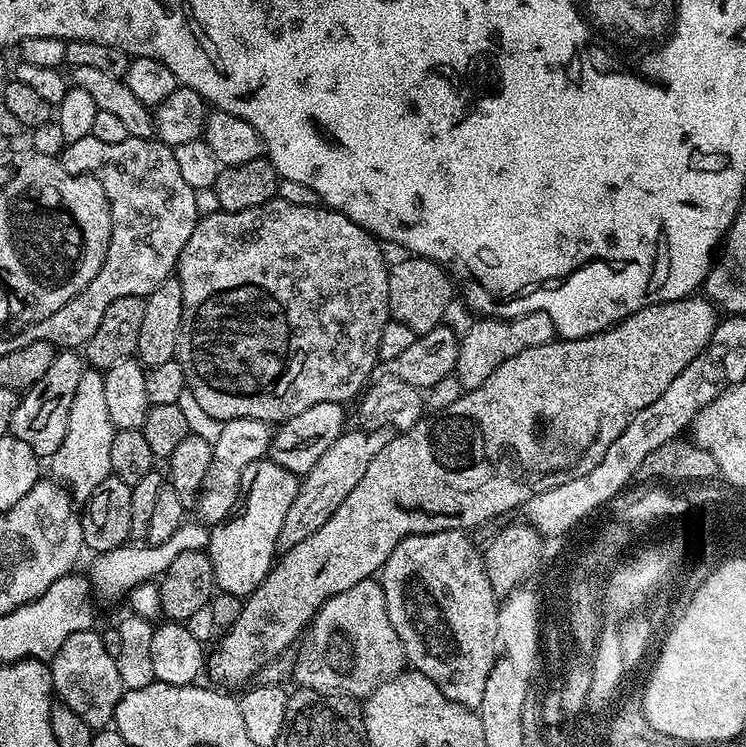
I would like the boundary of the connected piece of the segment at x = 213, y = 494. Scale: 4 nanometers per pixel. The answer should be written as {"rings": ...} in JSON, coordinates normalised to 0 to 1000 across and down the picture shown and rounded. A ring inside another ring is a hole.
{"rings":[[[319,560],[318,562],[299,564],[298,581],[292,581],[292,592],[284,597],[282,627],[276,636],[273,636],[273,643],[269,648],[272,656],[265,664],[265,671],[268,669],[265,683],[269,688],[267,688],[267,692],[273,695],[277,703],[283,704],[286,701],[294,701],[320,673],[324,629],[327,629],[335,618],[350,614],[361,606],[365,597],[365,581],[366,574],[353,562],[342,562],[340,560]]]}

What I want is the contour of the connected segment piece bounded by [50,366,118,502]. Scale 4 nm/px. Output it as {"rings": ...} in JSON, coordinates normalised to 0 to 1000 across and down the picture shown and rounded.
{"rings":[[[122,490],[114,491],[110,506],[99,521],[99,538],[94,538],[88,586],[83,586],[83,597],[78,597],[78,602],[67,613],[68,636],[94,656],[98,671],[118,671],[121,661],[126,661],[131,652],[131,645],[150,636],[147,592],[153,592],[155,577],[158,576],[147,565],[147,553],[142,545],[139,498]]]}

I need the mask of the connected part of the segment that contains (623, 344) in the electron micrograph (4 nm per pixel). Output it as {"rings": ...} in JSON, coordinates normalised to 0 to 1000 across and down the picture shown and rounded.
{"rings":[[[929,394],[917,396],[912,402],[893,402],[887,407],[866,410],[861,415],[845,420],[822,439],[814,439],[811,444],[798,444],[794,450],[782,450],[773,455],[743,452],[735,461],[710,463],[705,469],[700,469],[700,474],[689,474],[689,479],[678,479],[678,485],[673,485],[673,490],[668,490],[668,495],[662,495],[662,501],[657,501],[657,506],[651,506],[651,511],[646,511],[646,517],[623,523],[614,533],[614,538],[598,544],[598,549],[592,549],[584,556],[570,556],[555,570],[543,573],[535,581],[527,582],[520,594],[512,597],[512,602],[507,602],[507,608],[501,608],[501,613],[496,613],[496,624],[491,624],[491,635],[485,635],[485,640],[480,640],[480,651],[475,651],[475,656],[469,656],[469,661],[464,661],[458,677],[453,677],[453,683],[448,683],[448,688],[442,688],[442,693],[437,693],[437,704],[426,704],[426,710],[421,710],[421,715],[416,715],[416,720],[410,720],[406,726],[399,726],[393,734],[385,735],[366,754],[365,762],[359,766],[359,772],[330,799],[324,811],[324,822],[319,822],[319,833],[314,833],[314,838],[294,853],[295,863],[286,873],[283,869],[282,877],[277,880],[276,905],[286,910],[280,912],[290,918],[306,918],[300,916],[322,916],[335,909],[358,884],[359,878],[370,878],[374,873],[381,873],[390,865],[391,859],[401,851],[402,845],[405,849],[417,837],[418,830],[424,826],[425,817],[440,805],[442,798],[458,795],[458,790],[469,790],[469,784],[480,784],[480,779],[487,776],[500,775],[513,760],[517,747],[523,747],[528,731],[534,731],[534,726],[539,726],[539,720],[576,712],[643,707],[653,696],[665,696],[669,691],[689,684],[690,680],[701,681],[710,667],[716,667],[743,651],[756,648],[759,644],[776,637],[790,637],[796,629],[796,624],[802,624],[802,618],[807,618],[812,602],[818,602],[823,586],[828,586],[828,581],[834,581],[839,576],[839,570],[847,564],[850,554],[855,549],[871,544],[871,538],[883,533],[887,522],[893,522],[893,517],[898,517],[898,511],[903,511],[903,506],[909,506],[909,501],[914,501],[914,495],[920,495],[920,490],[925,490],[925,485],[930,485],[930,479],[936,479],[940,469],[954,456],[957,442],[966,427],[966,419],[956,403],[942,395]]]}

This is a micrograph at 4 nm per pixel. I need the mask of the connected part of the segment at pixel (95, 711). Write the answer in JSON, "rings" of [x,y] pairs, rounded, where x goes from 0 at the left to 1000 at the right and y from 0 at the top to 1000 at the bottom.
{"rings":[[[119,843],[117,846],[101,846],[83,859],[83,870],[71,878],[67,885],[70,897],[70,925],[78,933],[79,941],[87,942],[110,967],[115,967],[125,977],[139,977],[151,968],[155,957],[158,940],[165,934],[169,925],[164,908],[158,902],[154,878],[142,876],[142,865],[137,859],[134,846]]]}

